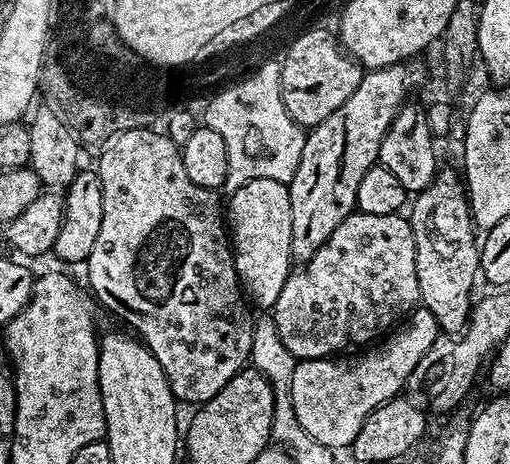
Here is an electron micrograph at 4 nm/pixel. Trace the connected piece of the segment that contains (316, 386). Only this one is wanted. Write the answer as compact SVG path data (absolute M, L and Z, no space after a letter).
M418 308L393 333L361 352L332 358L301 359L292 372L292 408L296 412L296 420L300 420L300 428L304 432L308 432L308 436L312 436L312 440L320 440L320 444L325 446L331 448L353 447L366 417L376 407L383 406L390 399L399 397L403 393L402 385L405 387L409 383L416 364L420 364L424 352L428 352L428 348L432 348L432 344L439 336L438 322L432 316L432 312L428 312L425 308Z

